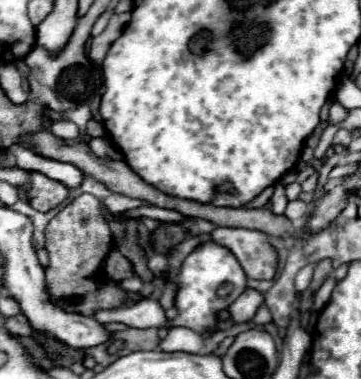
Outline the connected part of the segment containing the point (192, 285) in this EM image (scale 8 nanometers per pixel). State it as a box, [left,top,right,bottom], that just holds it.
[168,249,246,335]

